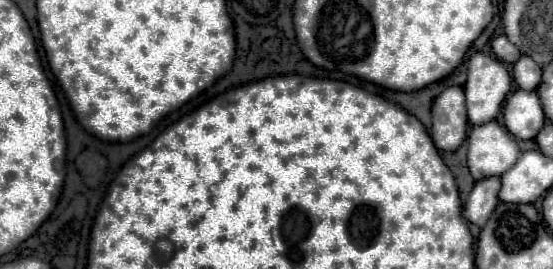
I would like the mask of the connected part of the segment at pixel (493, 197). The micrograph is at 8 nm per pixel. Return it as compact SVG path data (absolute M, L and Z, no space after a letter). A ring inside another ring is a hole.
M485 178L479 180L475 184L475 188L469 194L467 206L465 206L465 218L477 226L483 226L487 222L487 218L491 216L491 210L495 210L495 206L499 204L497 192L499 192L499 178Z

